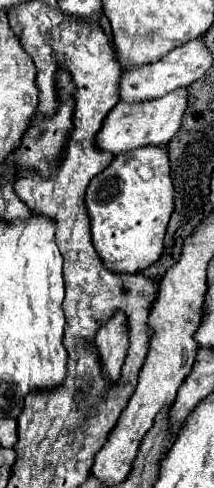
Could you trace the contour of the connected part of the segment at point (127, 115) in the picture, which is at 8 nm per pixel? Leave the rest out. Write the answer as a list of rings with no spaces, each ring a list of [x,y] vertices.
[[[181,87],[159,99],[141,101],[141,103],[127,103],[127,101],[117,103],[113,111],[107,115],[97,135],[97,143],[101,143],[101,147],[105,147],[105,151],[111,151],[113,155],[127,153],[143,145],[165,145],[181,127],[181,119],[189,103],[187,97],[189,97],[189,89]]]

